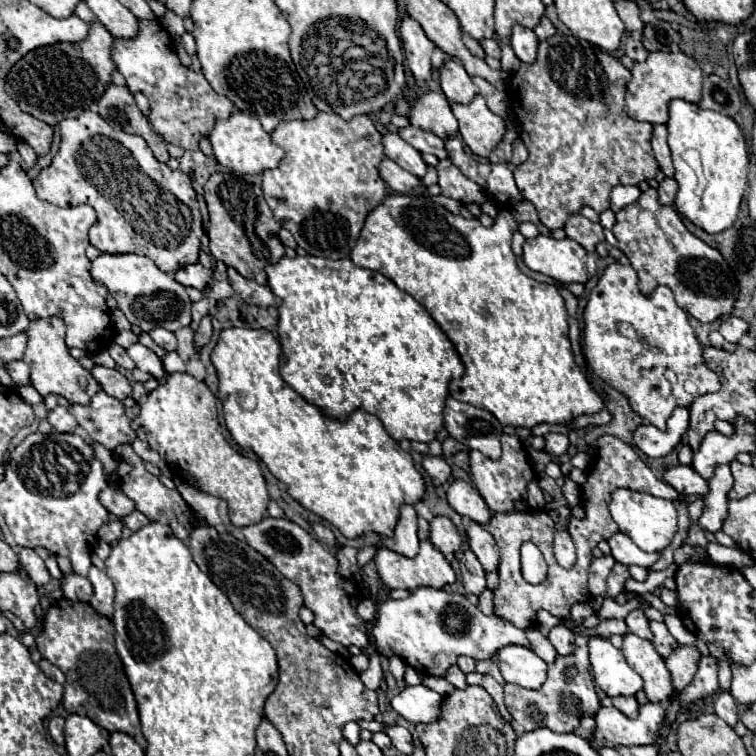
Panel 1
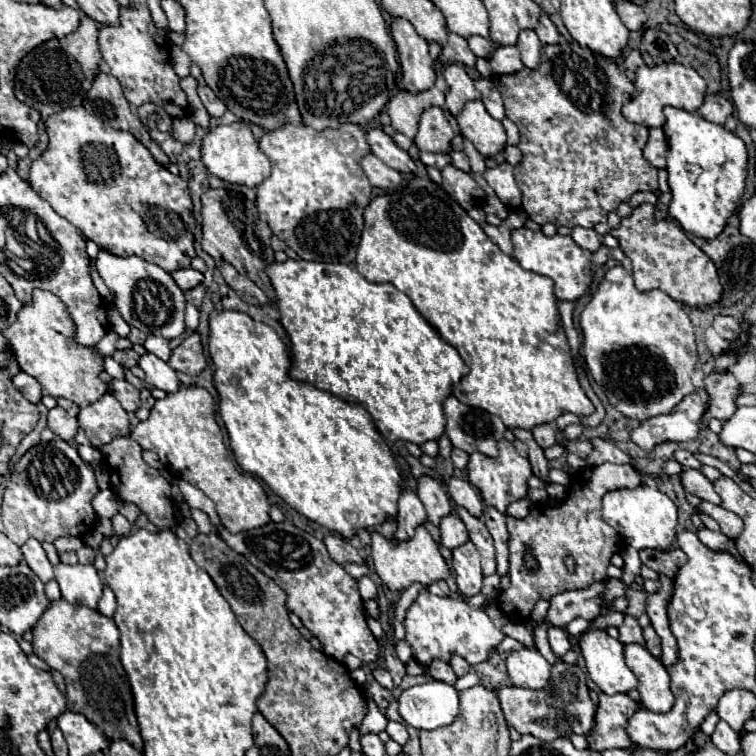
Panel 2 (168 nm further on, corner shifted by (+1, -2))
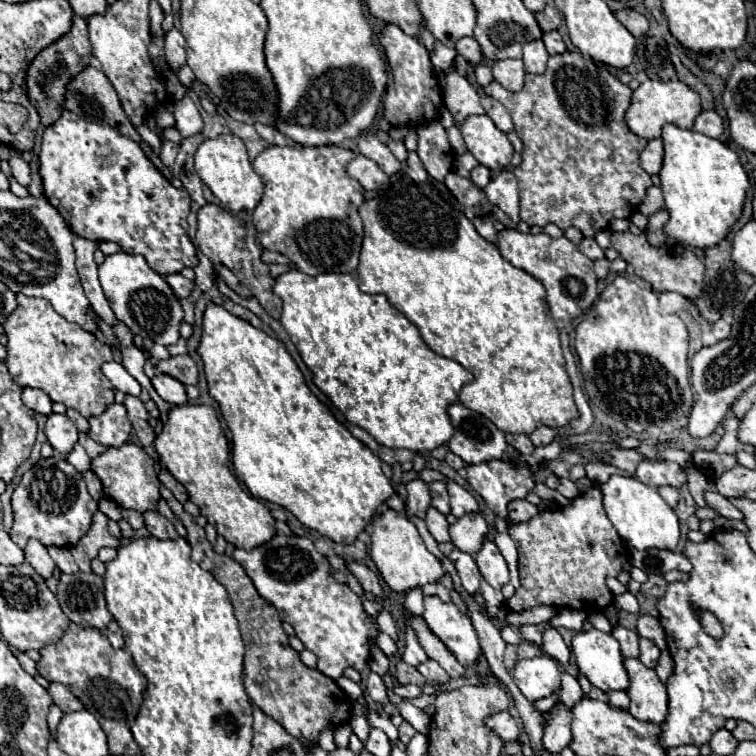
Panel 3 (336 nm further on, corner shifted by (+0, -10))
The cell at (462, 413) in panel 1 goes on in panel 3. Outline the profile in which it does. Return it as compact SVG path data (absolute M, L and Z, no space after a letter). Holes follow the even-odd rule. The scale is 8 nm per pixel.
M461 402L451 404L447 414L455 428L455 434L449 440L449 450L461 456L467 464L497 460L505 454L505 434L489 418L471 412Z

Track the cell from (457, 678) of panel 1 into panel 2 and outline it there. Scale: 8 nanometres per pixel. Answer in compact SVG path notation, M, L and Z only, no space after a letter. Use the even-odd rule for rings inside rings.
M434 660L434 664L430 664L428 672L432 674L434 680L442 680L442 682L446 682L446 684L450 684L450 686L454 686L456 680L458 680L456 674L454 674L454 670L452 670L452 666L450 666L448 662Z

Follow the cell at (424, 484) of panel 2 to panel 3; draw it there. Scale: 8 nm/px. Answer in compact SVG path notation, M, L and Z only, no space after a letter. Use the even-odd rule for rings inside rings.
M433 506L427 510L425 522L427 522L427 528L429 528L431 536L437 542L449 542L451 540L451 536L449 536L449 524L447 524L445 516L441 512L437 512Z

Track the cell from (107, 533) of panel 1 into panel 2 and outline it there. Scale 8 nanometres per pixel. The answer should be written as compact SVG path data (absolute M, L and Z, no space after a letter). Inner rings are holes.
M116 514L112 518L112 528L114 528L114 534L116 536L128 536L130 530L132 530L132 524L122 514Z

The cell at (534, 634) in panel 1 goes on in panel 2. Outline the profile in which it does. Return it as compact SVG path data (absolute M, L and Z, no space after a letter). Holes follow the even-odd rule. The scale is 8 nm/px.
M508 622L502 626L502 632L514 640L518 640L526 648L534 648L534 632L522 622Z

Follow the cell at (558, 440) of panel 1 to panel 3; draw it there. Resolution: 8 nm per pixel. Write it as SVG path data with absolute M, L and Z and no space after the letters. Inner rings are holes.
M541 426L541 428L533 430L533 432L529 434L529 438L531 438L531 442L533 442L535 446L547 446L547 444L551 444L551 442L557 438L557 432L555 432L553 428Z

